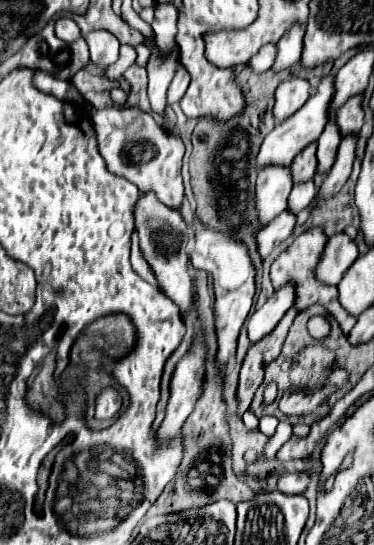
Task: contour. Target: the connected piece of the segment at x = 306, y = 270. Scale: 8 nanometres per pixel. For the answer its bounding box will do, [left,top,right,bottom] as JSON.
[271,228,357,334]

